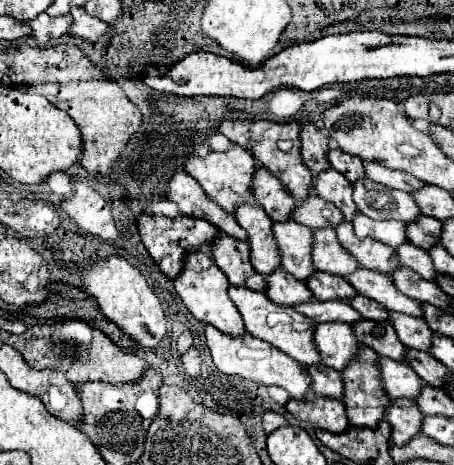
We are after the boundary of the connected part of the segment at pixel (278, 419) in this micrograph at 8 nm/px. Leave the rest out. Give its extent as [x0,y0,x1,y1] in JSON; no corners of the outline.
[262,412,288,434]

